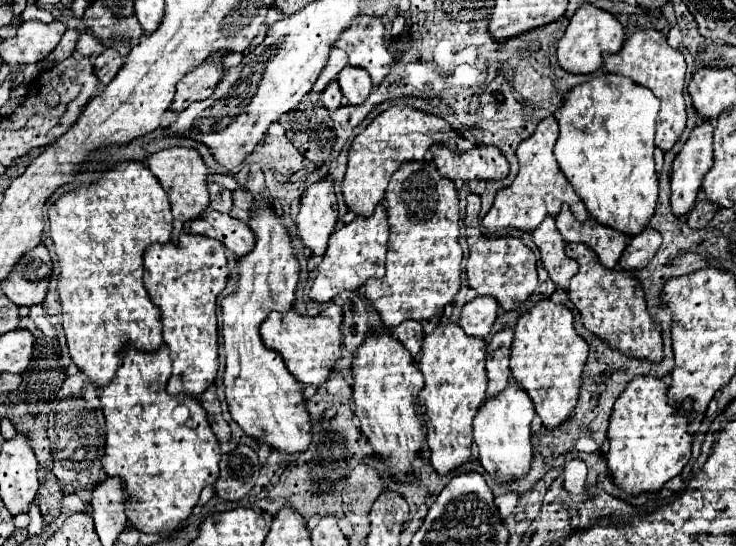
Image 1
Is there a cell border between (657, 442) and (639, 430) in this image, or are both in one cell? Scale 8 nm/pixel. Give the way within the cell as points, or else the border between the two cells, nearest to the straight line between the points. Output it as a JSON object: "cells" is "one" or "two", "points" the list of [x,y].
{"cells":"one","points":[[649,433]]}

